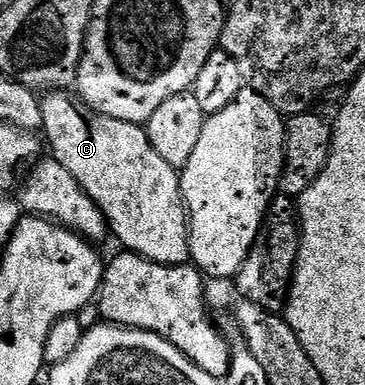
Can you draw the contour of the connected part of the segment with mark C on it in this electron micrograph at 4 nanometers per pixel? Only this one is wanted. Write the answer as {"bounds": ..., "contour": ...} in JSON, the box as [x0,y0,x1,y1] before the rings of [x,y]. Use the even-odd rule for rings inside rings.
{"bounds":[40,89,190,267],"contour":[[[64,89],[49,91],[40,100],[42,111],[43,138],[50,150],[51,158],[56,159],[62,169],[67,169],[70,177],[82,185],[82,189],[98,205],[106,217],[108,230],[121,243],[124,251],[133,251],[143,259],[162,265],[183,267],[190,259],[188,240],[188,211],[184,207],[184,195],[180,192],[180,171],[166,165],[162,157],[150,145],[147,130],[141,124],[118,121],[92,110],[78,102],[75,94]]]}

